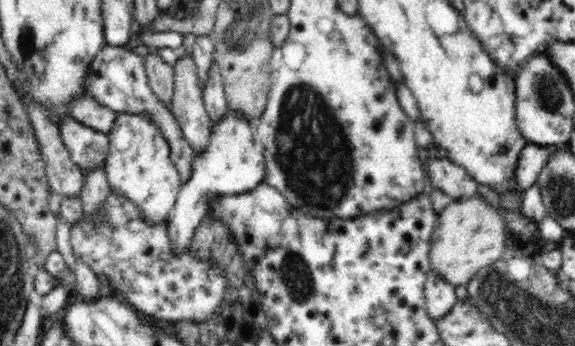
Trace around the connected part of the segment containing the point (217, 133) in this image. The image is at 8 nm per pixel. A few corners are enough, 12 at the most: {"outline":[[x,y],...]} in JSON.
{"outline":[[228,108],[194,152],[167,226],[175,254],[191,248],[212,197],[265,180],[264,145]]}

